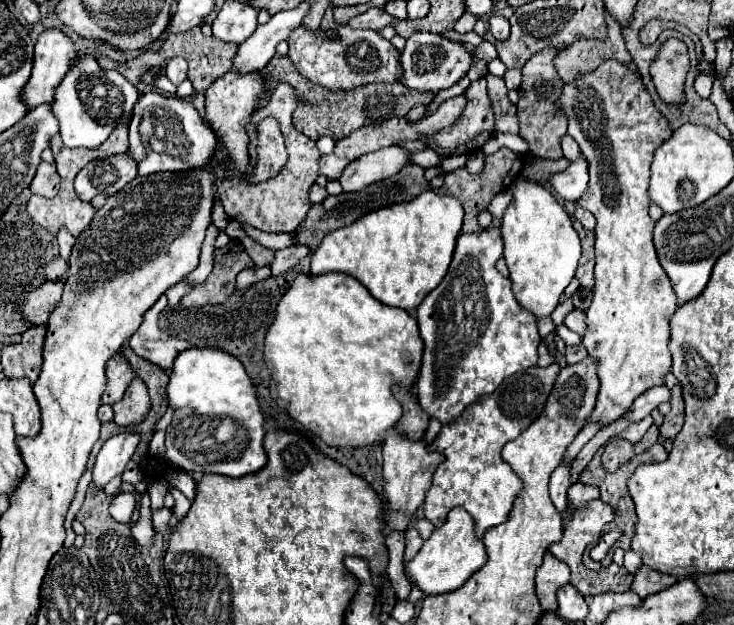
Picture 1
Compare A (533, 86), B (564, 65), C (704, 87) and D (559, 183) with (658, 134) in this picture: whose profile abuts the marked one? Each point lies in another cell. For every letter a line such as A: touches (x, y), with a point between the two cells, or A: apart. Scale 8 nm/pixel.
A: touches (562, 109)
B: touches (595, 68)
C: apart
D: touches (588, 176)

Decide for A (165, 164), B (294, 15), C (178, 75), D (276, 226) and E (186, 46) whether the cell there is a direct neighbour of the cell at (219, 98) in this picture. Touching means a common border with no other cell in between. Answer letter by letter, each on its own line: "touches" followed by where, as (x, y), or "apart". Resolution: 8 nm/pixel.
A: touches (212, 129)
B: touches (244, 74)
C: apart
D: touches (247, 147)
E: touches (217, 78)

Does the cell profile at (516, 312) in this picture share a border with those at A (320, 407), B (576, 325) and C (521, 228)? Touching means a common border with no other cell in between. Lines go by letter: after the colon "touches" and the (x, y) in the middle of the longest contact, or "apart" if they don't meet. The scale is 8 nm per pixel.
A: touches (422, 349)
B: apart
C: touches (518, 301)

